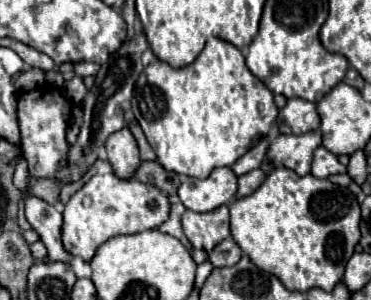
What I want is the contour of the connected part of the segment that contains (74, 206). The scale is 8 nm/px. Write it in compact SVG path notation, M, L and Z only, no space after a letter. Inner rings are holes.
M115 173L93 175L63 209L63 245L71 255L89 261L97 247L115 235L131 235L139 231L157 229L169 219L169 199L161 189L141 183L139 179L119 179Z

